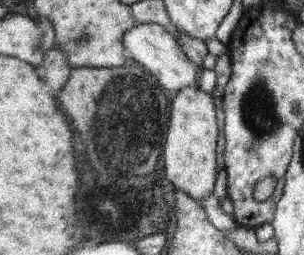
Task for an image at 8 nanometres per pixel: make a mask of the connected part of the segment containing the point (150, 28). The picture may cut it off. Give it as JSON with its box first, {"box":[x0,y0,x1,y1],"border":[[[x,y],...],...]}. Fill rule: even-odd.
{"box":[123,24,200,98],"border":[[[160,24],[134,25],[124,33],[123,43],[130,59],[136,63],[140,62],[146,72],[155,76],[169,98],[187,86],[194,86],[200,78],[199,68],[182,52],[174,36]]]}

